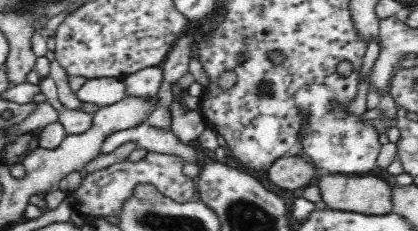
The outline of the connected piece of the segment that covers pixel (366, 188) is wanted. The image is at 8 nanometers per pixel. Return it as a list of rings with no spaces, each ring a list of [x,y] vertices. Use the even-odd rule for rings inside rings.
[[[327,176],[319,179],[324,203],[332,210],[388,215],[394,209],[392,186],[377,176]]]

